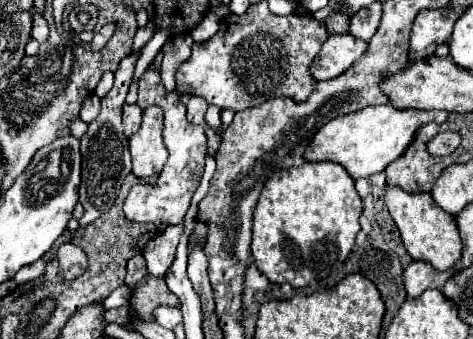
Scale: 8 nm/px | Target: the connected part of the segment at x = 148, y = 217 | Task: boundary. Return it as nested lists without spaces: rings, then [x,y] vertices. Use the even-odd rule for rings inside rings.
[[[147,69],[143,77],[139,79],[139,101],[141,107],[159,105],[165,111],[165,131],[163,141],[169,151],[169,161],[159,173],[159,179],[154,185],[137,184],[131,187],[127,199],[125,199],[125,217],[137,223],[155,223],[157,229],[165,229],[169,225],[181,223],[185,217],[191,197],[195,189],[199,187],[203,169],[205,169],[205,153],[207,153],[207,137],[205,129],[201,125],[189,123],[185,117],[185,105],[179,101],[179,93],[167,93],[161,85],[161,77],[157,71]]]

